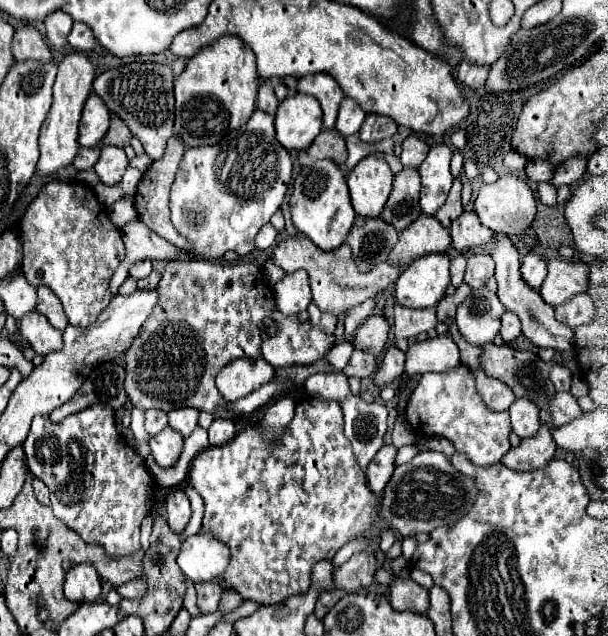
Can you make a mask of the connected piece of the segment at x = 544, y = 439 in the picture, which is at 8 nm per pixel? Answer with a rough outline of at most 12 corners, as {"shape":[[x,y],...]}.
{"shape":[[549,427],[501,459],[515,471],[545,467],[555,457]]}

